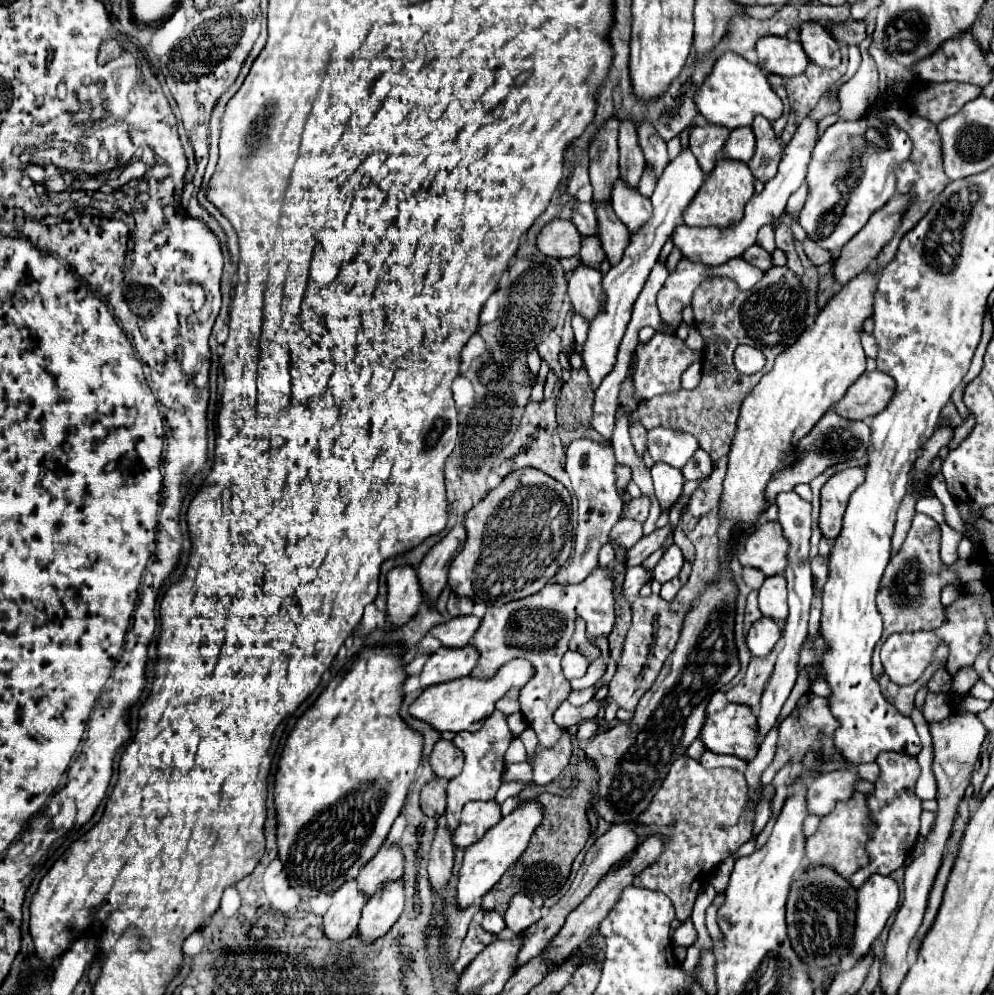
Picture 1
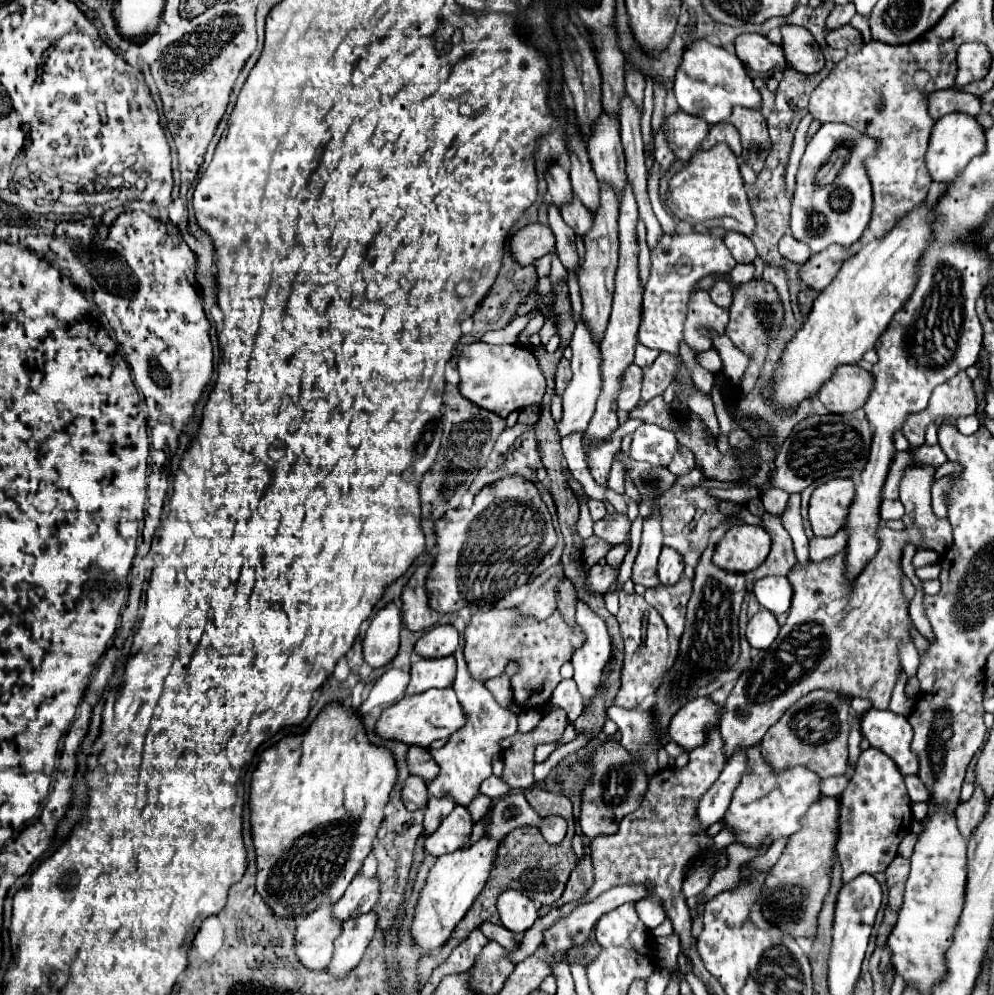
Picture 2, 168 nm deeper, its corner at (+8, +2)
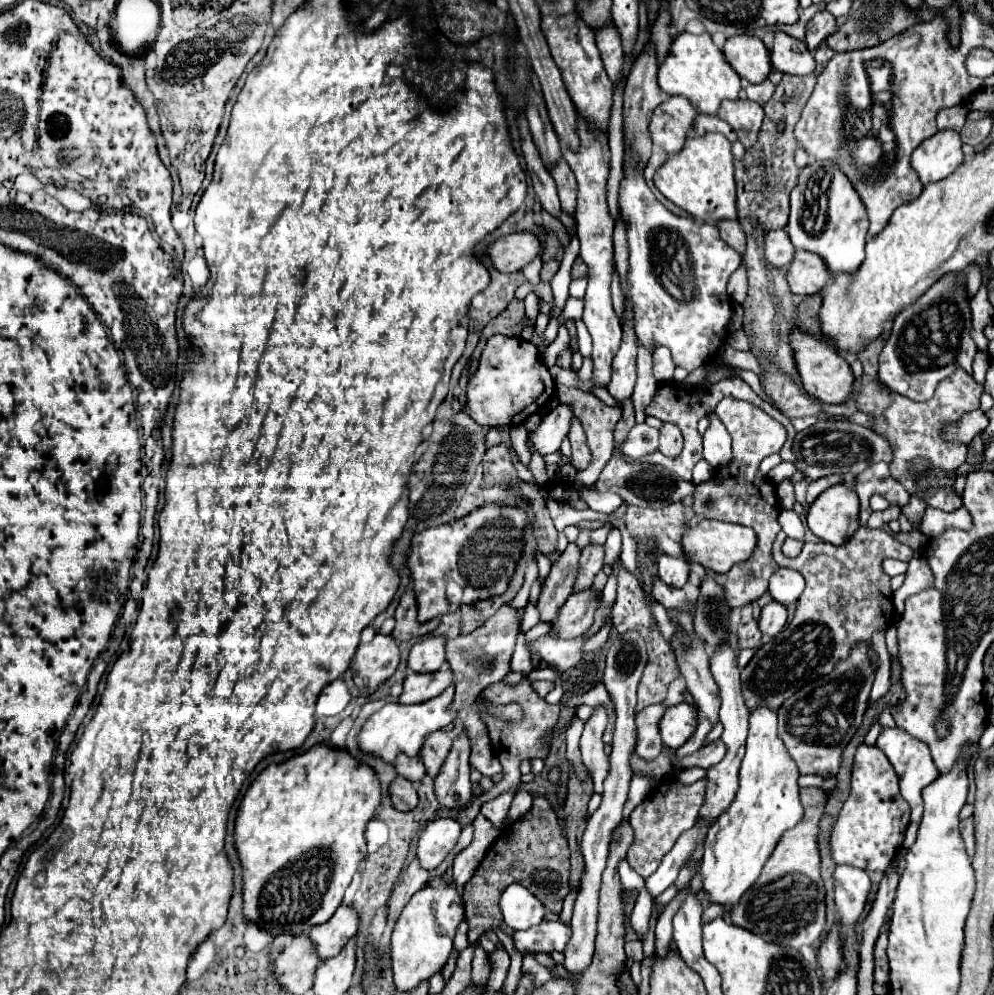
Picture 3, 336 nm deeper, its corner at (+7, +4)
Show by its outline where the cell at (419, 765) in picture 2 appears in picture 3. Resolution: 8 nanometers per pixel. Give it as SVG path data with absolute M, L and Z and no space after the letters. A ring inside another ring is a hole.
M398 755L394 767L396 767L396 773L398 773L400 777L404 777L404 779L408 779L408 781L412 781L412 783L422 781L422 777L426 775L426 767L424 767L424 763L420 763L420 757L418 757L418 755L416 755L416 757Z

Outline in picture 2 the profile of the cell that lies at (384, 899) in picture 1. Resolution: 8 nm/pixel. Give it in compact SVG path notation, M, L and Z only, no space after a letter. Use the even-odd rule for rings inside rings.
M369 911L357 917L351 917L343 923L343 933L335 939L335 953L329 965L333 975L345 977L363 957L367 945L371 943L377 929L377 913Z

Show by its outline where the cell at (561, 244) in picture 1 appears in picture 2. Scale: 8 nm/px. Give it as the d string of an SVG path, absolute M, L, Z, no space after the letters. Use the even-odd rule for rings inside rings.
M533 223L519 229L511 239L511 251L519 265L535 263L547 253L555 253L555 235L547 225Z

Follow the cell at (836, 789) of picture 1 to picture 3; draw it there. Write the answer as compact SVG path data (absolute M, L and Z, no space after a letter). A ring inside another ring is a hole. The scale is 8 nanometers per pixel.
M770 707L750 711L750 733L746 755L740 769L740 789L730 809L720 815L706 837L702 873L702 891L710 903L722 905L730 915L734 903L758 879L766 859L772 855L780 835L792 829L804 813L798 793L798 771L792 763L782 739L778 737L778 713Z

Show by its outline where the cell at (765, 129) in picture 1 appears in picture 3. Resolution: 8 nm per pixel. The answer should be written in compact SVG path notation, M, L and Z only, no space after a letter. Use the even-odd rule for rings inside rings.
M750 99L722 101L722 105L718 109L718 117L732 125L738 139L748 149L758 139L758 131L760 131L762 119L764 119L764 109Z

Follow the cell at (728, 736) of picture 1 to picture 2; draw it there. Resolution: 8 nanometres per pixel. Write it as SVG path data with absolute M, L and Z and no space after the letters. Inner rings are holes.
M697 697L679 709L675 721L671 721L671 741L679 743L685 751L693 751L707 743L709 729L719 727L723 707L709 697Z

